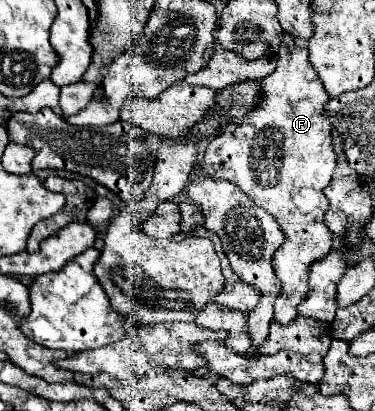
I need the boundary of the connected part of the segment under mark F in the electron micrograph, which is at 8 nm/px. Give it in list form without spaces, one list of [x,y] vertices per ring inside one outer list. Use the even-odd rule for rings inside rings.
[[[302,39],[302,61],[290,61],[290,59],[278,61],[276,71],[266,79],[262,79],[260,99],[256,101],[248,119],[236,125],[234,131],[224,131],[216,135],[216,139],[208,143],[204,153],[202,169],[212,179],[226,179],[242,187],[244,193],[254,199],[254,203],[258,203],[278,221],[278,225],[286,235],[284,245],[274,253],[272,259],[274,271],[282,281],[282,295],[276,297],[276,305],[274,305],[276,309],[274,321],[280,325],[290,323],[298,315],[296,307],[300,301],[304,301],[308,293],[310,265],[324,259],[332,249],[332,233],[324,225],[324,213],[328,209],[328,199],[324,195],[324,189],[332,181],[332,173],[336,167],[336,153],[332,147],[332,125],[326,117],[328,101],[330,97],[324,91],[320,77],[310,67],[308,41]]]

